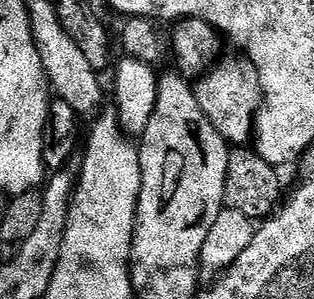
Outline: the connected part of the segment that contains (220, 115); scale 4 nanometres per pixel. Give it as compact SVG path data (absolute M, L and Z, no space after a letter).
M224 59L200 84L194 85L197 106L213 122L217 134L227 140L228 145L243 146L252 139L255 131L255 116L263 103L263 91L259 81L259 69L250 60Z

